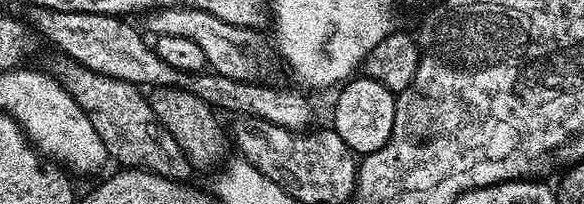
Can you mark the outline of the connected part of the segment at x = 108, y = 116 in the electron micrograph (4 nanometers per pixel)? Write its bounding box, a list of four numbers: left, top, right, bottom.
[64,66,192,182]

